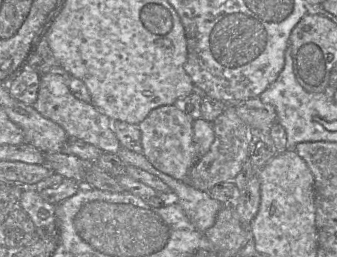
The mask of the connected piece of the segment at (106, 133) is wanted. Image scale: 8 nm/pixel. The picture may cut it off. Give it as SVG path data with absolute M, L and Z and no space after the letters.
M52 71L40 76L38 97L32 105L42 116L61 126L69 139L77 139L100 148L104 153L117 153L120 143L112 129L112 121L92 104L77 99L66 83L66 73Z

